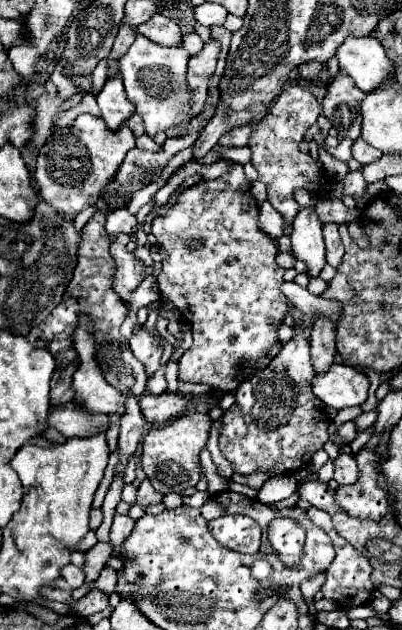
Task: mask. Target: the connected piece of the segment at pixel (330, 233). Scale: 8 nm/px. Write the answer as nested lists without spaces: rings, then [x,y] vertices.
[[[335,223],[323,225],[323,237],[325,237],[325,245],[327,245],[327,263],[337,269],[341,265],[341,257],[343,257],[343,245],[339,239],[337,225]]]

